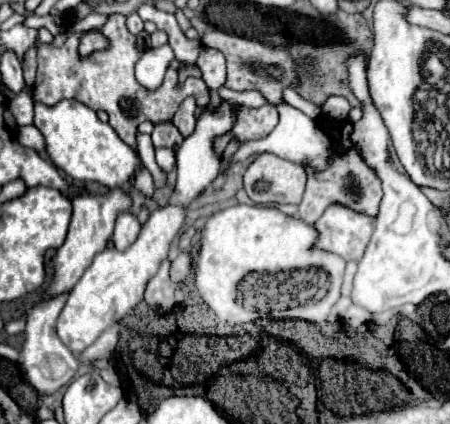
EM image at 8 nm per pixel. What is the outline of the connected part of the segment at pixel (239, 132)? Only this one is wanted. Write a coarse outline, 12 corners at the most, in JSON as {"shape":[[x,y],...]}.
{"shape":[[274,104],[246,110],[236,106],[236,124],[230,134],[216,140],[222,154],[230,138],[260,140],[278,124]]}

